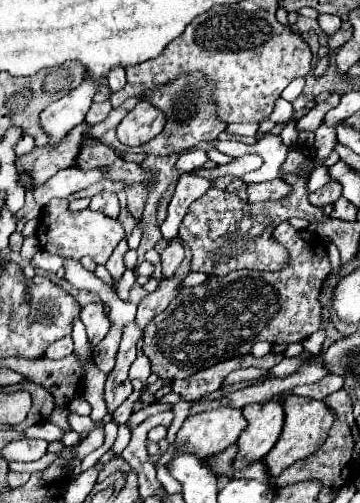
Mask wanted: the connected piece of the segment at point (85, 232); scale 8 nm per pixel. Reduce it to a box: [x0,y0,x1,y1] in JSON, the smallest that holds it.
[37,199,125,265]

